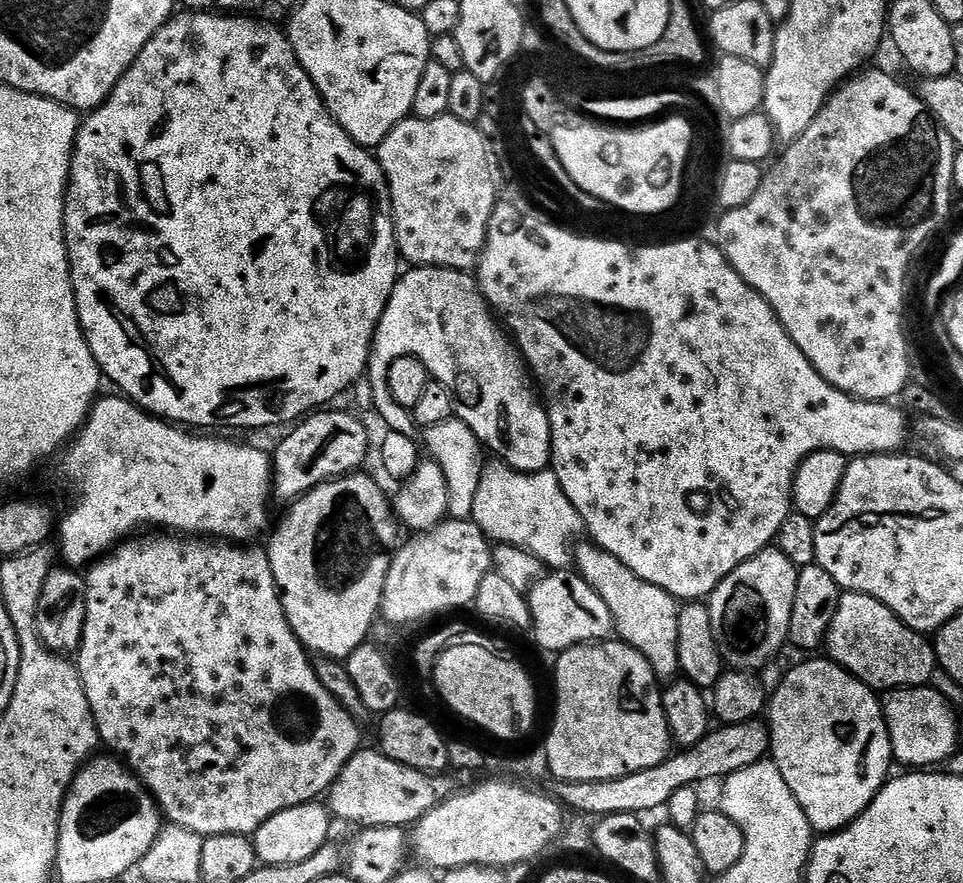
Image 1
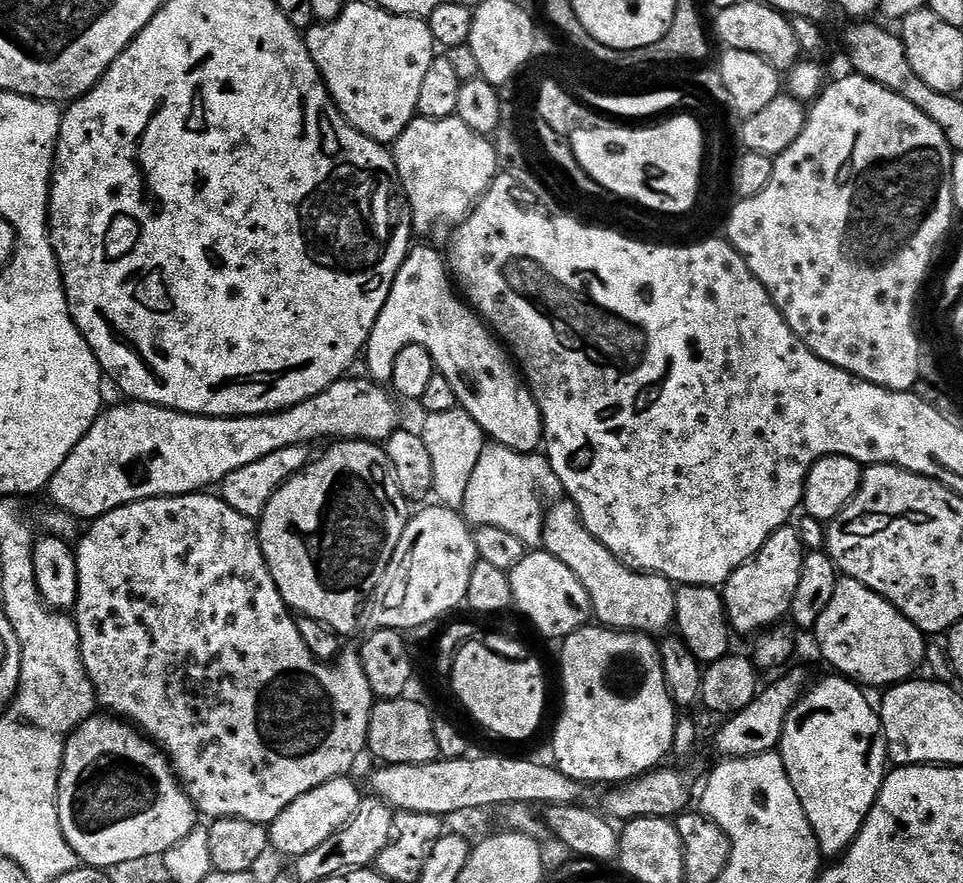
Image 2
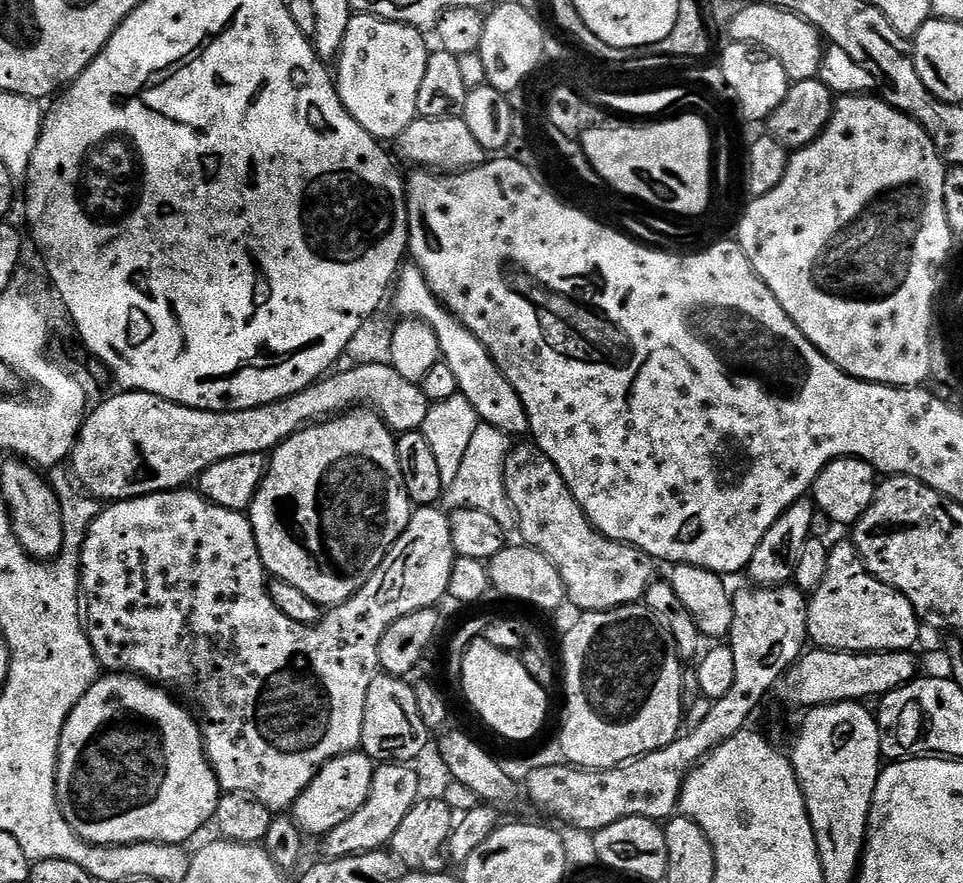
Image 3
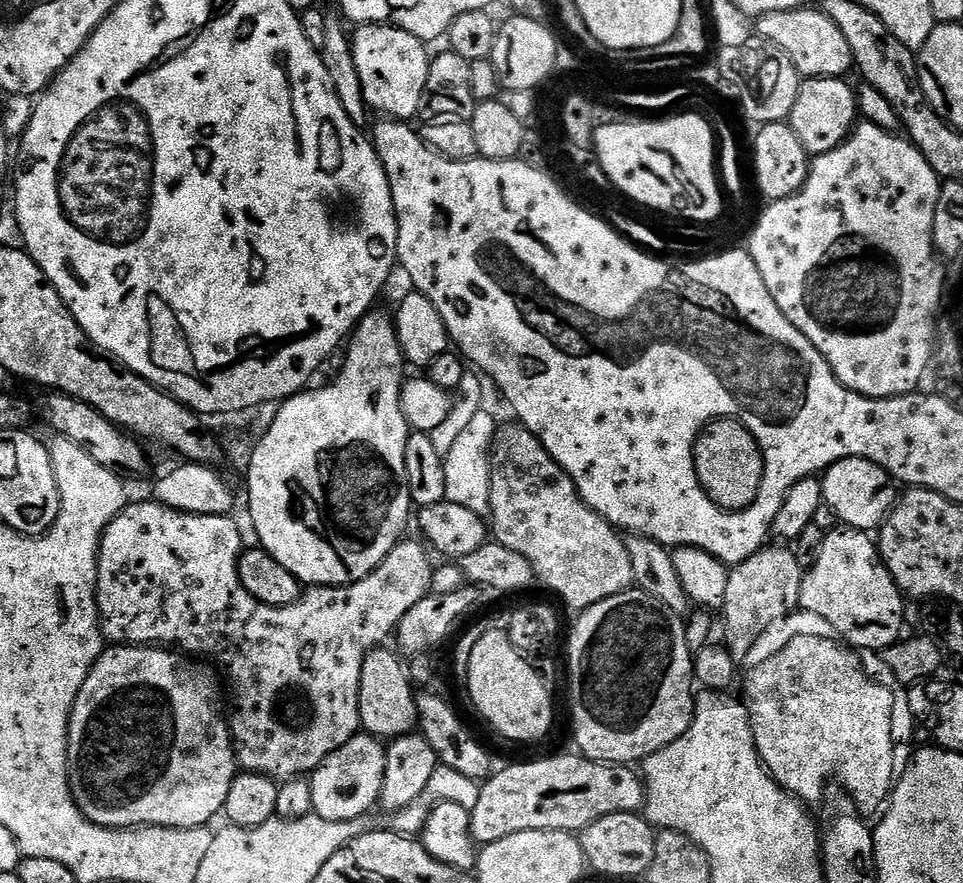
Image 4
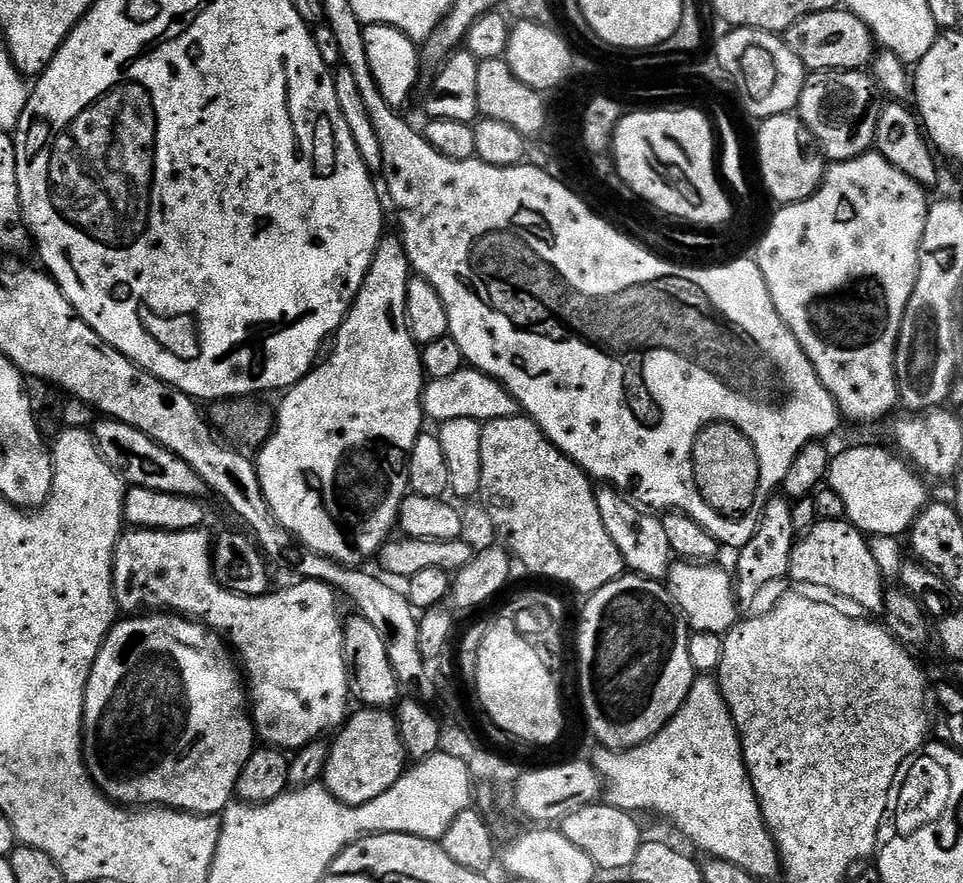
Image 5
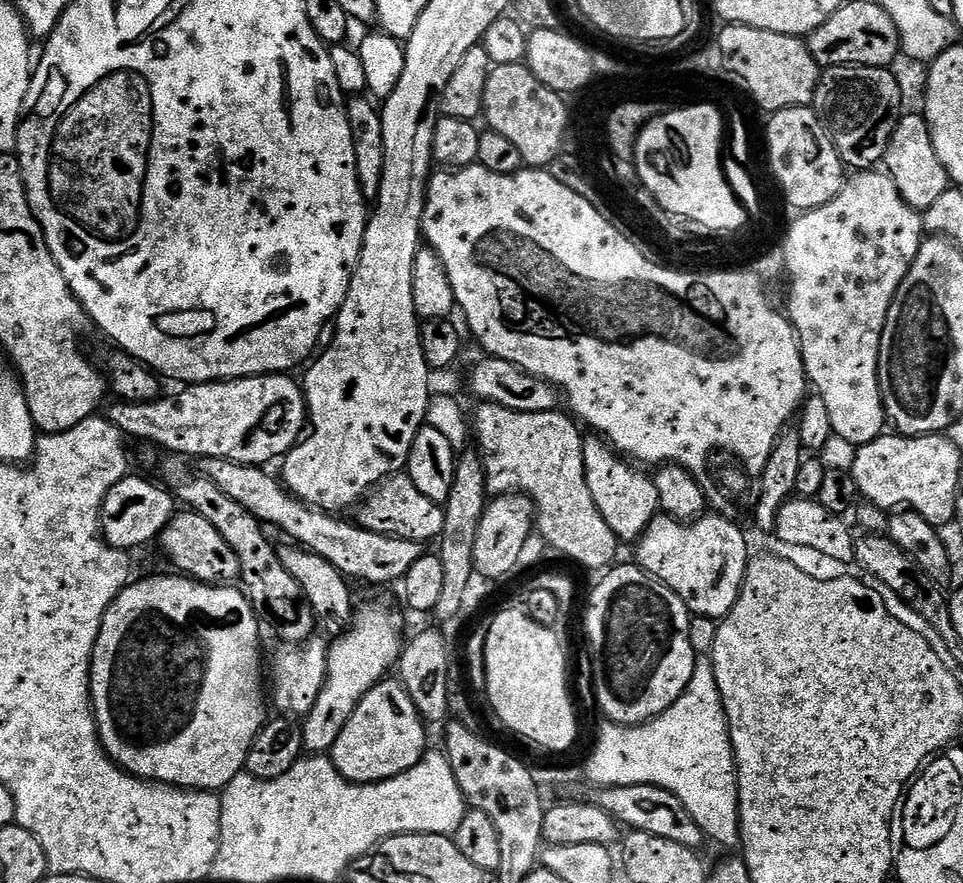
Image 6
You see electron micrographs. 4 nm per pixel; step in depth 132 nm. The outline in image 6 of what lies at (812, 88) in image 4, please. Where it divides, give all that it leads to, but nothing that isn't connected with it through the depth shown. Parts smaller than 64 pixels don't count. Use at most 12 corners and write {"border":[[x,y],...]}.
{"border":[[891,67],[825,68],[811,102],[852,170],[883,161],[904,108]]}

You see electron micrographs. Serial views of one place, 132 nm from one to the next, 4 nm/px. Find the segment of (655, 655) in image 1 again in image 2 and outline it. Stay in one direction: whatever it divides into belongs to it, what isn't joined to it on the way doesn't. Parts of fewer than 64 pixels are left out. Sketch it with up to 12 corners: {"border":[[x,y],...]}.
{"border":[[573,500],[544,514],[543,551],[574,570],[617,632],[667,633],[671,580],[627,568]]}

